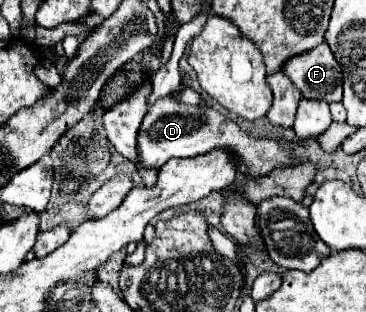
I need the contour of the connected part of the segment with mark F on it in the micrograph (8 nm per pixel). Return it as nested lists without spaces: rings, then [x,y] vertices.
[[[326,42],[284,62],[282,72],[296,84],[304,98],[342,102],[342,68]]]

